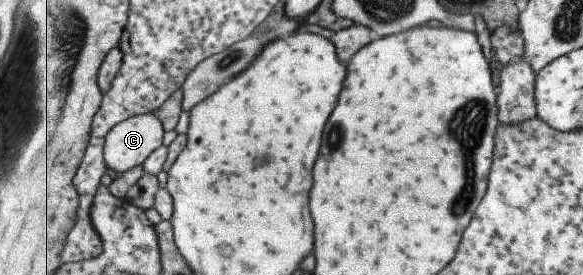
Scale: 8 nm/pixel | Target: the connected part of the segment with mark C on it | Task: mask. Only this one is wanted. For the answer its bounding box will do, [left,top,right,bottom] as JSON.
[104,112,164,172]

